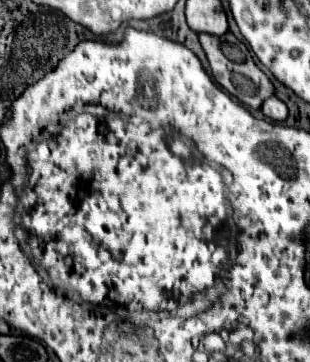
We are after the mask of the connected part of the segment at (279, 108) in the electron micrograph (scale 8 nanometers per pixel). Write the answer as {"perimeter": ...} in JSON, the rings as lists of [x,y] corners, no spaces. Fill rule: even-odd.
{"perimeter":[[[270,97],[262,105],[262,113],[272,121],[284,121],[288,117],[288,107],[278,97]]]}

